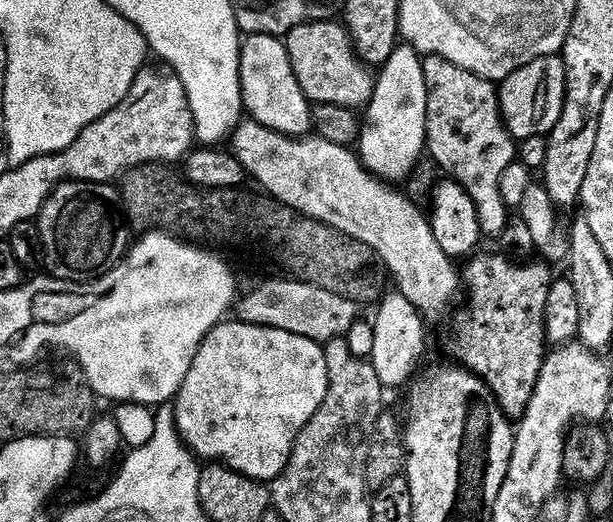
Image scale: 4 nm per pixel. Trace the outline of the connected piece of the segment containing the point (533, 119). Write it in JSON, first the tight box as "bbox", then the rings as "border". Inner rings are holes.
{"bbox":[498,54,566,140],"border":[[[561,54],[540,57],[503,79],[498,87],[502,117],[515,140],[549,136],[556,129],[566,105],[566,60]]]}

